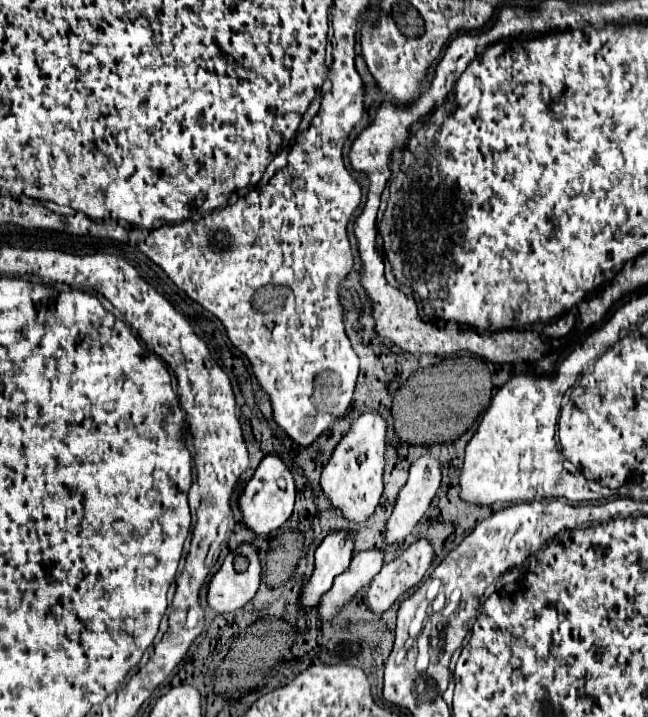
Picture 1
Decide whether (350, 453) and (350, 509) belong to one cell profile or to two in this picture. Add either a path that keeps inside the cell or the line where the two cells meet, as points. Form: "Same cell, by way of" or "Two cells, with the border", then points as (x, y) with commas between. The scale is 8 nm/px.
Same cell, by way of (352, 475), (346, 501)

